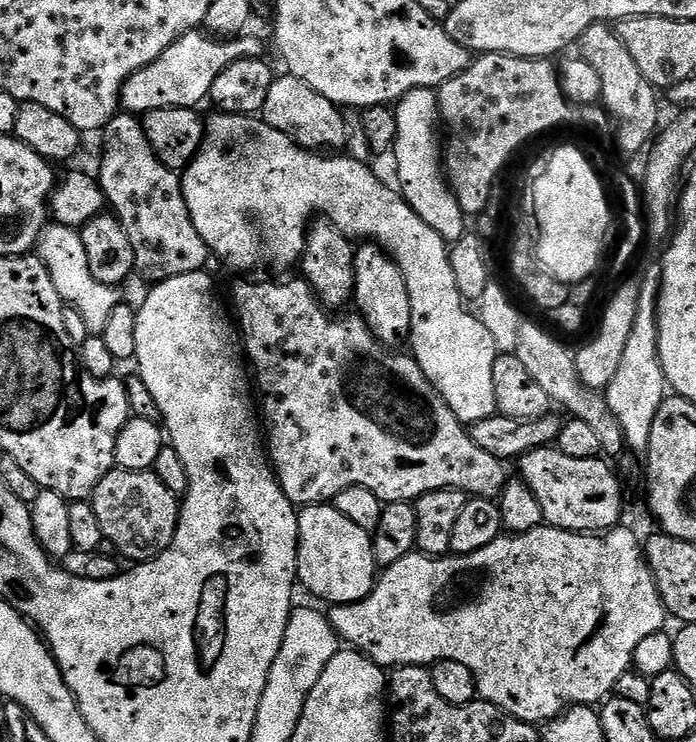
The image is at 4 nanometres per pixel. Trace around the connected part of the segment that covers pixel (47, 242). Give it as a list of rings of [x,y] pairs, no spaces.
[[[58,223],[45,227],[40,234],[38,255],[54,282],[54,290],[58,290],[65,305],[78,310],[78,314],[82,314],[89,333],[103,333],[114,306],[122,302],[122,296],[120,296],[122,292],[120,288],[111,288],[98,282],[98,278],[90,274],[90,262],[86,262],[86,246],[82,246],[79,231]]]

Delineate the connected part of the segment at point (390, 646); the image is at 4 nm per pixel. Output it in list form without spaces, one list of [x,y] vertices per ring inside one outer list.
[[[541,526],[529,532],[502,534],[497,540],[490,542],[490,546],[482,546],[482,550],[474,550],[474,554],[465,556],[426,556],[419,550],[411,552],[406,558],[394,562],[394,566],[379,573],[372,593],[365,600],[361,600],[359,604],[335,605],[330,612],[332,629],[343,643],[344,640],[348,643],[345,645],[351,646],[364,656],[369,656],[375,664],[385,670],[391,670],[401,664],[431,666],[440,660],[462,662],[462,666],[467,666],[470,674],[474,674],[479,699],[487,700],[488,703],[530,725],[543,725],[555,716],[561,716],[575,704],[596,706],[607,701],[615,693],[618,678],[622,678],[622,674],[626,674],[632,668],[634,650],[638,650],[638,645],[649,634],[661,631],[665,627],[664,603],[644,557],[641,537],[636,537],[630,529],[624,527],[617,526],[603,534],[589,534]]]

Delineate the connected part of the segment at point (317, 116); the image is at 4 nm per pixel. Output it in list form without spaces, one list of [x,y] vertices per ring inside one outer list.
[[[291,74],[277,75],[273,79],[262,119],[264,123],[274,126],[282,134],[286,134],[299,148],[309,150],[340,150],[345,147],[346,122],[344,112],[339,104],[330,102],[330,98],[322,98],[318,90],[310,90],[306,82]]]

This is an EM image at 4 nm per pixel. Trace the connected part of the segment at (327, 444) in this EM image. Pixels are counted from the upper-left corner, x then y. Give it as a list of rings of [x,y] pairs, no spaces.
[[[240,278],[240,281],[232,288],[232,304],[236,307],[234,320],[238,325],[238,335],[242,341],[242,352],[247,363],[252,363],[251,371],[254,373],[254,388],[264,397],[259,397],[258,408],[262,413],[262,428],[266,433],[266,451],[270,457],[272,471],[276,473],[286,498],[297,506],[309,504],[326,504],[335,501],[342,490],[350,486],[362,486],[366,490],[374,490],[378,498],[385,504],[402,502],[403,500],[415,502],[419,496],[434,490],[443,488],[457,488],[460,492],[468,493],[469,497],[481,500],[496,500],[500,491],[508,485],[510,473],[507,472],[505,461],[494,458],[494,454],[486,454],[478,442],[472,440],[472,433],[465,424],[446,406],[442,394],[434,390],[430,378],[422,374],[422,366],[410,354],[404,356],[400,350],[393,350],[374,338],[374,334],[366,326],[366,322],[358,314],[329,314],[324,305],[317,300],[312,292],[312,287],[303,278],[297,280],[284,280],[288,278],[276,278],[280,280],[264,280],[261,284],[251,284],[251,279]]]

